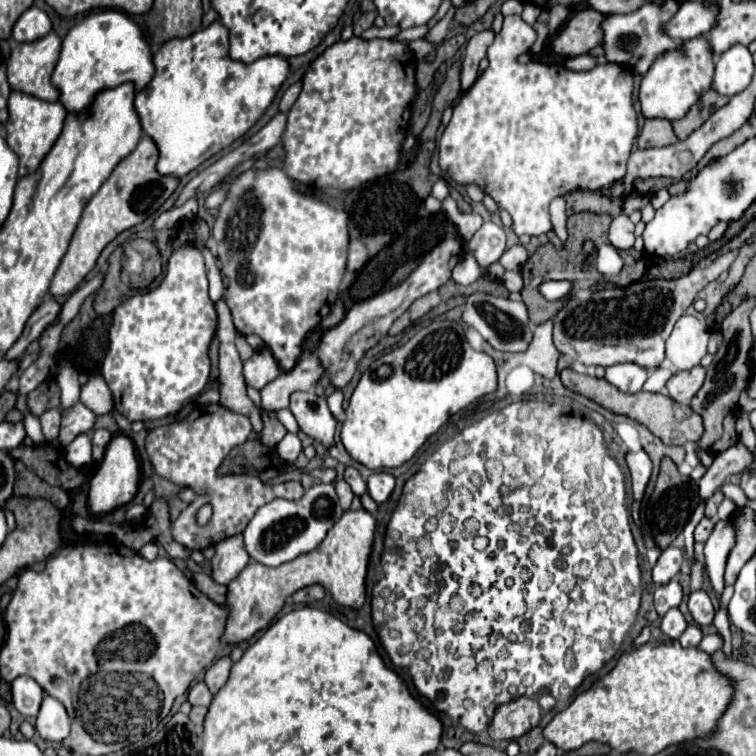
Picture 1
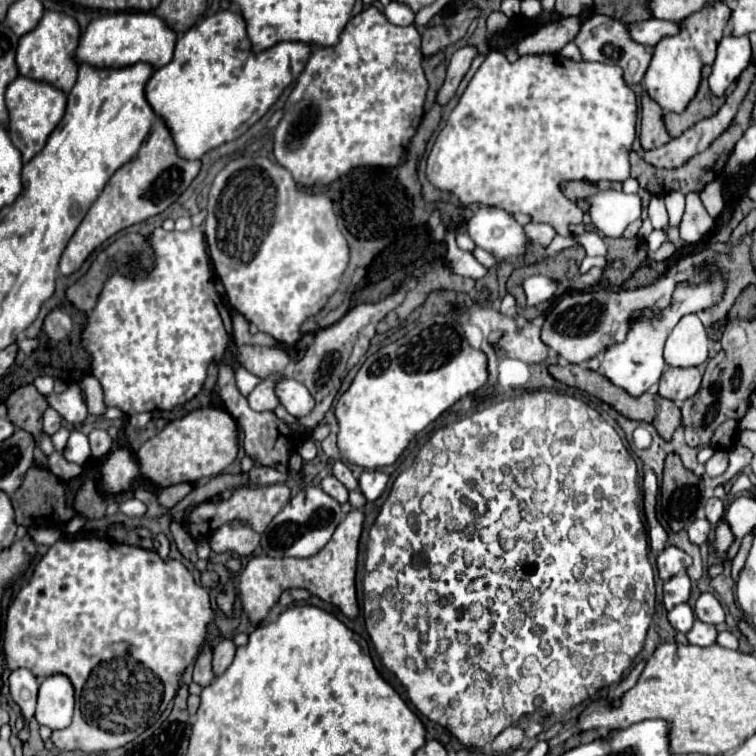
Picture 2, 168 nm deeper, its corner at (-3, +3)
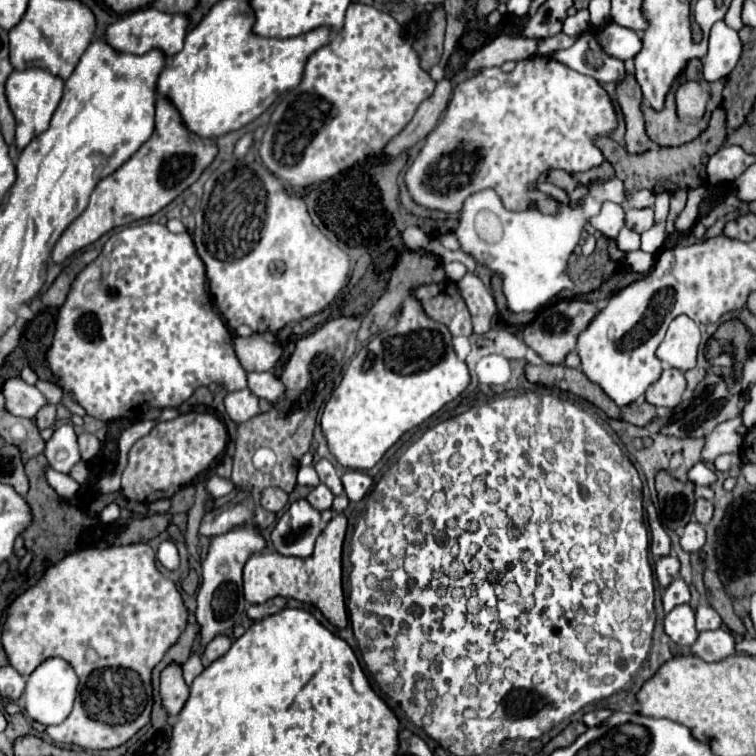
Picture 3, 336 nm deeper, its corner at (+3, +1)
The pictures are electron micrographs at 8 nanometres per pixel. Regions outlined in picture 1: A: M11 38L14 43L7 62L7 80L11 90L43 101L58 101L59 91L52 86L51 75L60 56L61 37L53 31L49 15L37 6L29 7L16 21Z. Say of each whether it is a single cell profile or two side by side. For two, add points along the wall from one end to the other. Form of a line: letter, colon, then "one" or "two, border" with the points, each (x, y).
A: two, border (52, 29), (44, 36), (35, 40), (14, 43)

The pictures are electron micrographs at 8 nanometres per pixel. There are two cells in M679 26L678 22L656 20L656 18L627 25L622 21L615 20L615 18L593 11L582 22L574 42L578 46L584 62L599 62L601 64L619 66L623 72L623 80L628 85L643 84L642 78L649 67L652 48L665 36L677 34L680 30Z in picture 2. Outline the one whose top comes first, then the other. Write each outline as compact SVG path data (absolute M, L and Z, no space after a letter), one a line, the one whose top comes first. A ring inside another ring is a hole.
M593 11L582 22L574 42L578 46L584 62L599 62L601 64L619 66L623 72L623 80L628 85L643 84L642 78L649 67L652 49L647 45L637 44L637 42L631 40L627 24Z
M650 18L642 22L629 23L627 30L631 40L652 49L665 36L677 34L680 30L679 26L678 22Z

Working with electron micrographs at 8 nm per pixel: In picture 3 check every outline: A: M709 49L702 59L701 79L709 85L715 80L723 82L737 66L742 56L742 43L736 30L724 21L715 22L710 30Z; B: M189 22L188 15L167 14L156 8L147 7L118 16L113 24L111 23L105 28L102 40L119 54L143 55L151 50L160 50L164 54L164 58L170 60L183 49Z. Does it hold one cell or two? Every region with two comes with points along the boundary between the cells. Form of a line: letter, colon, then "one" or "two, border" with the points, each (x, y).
A: one
B: one

